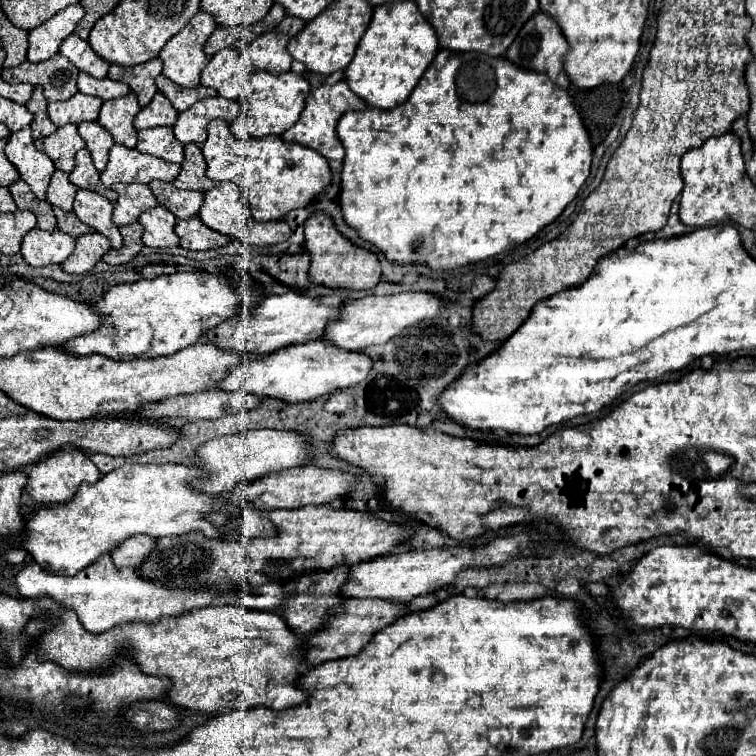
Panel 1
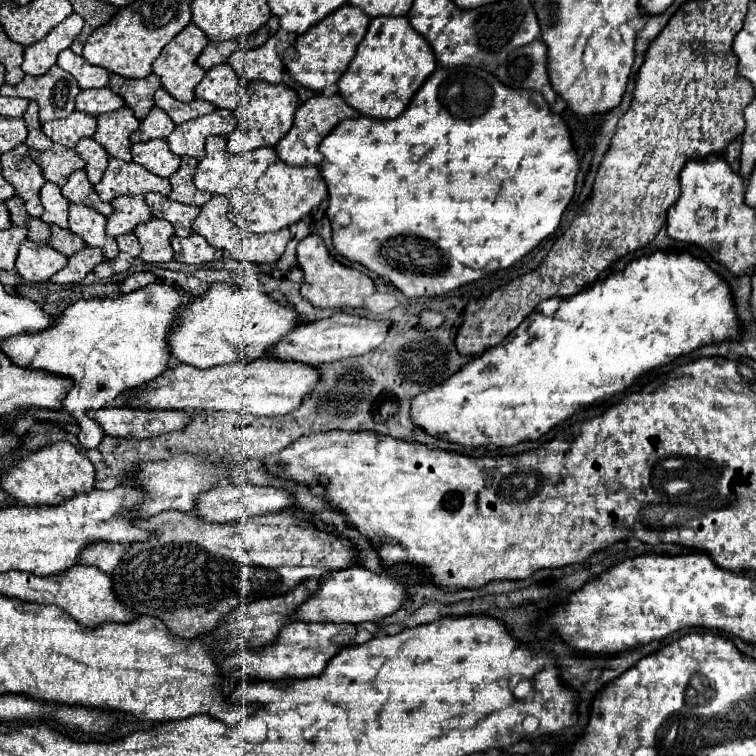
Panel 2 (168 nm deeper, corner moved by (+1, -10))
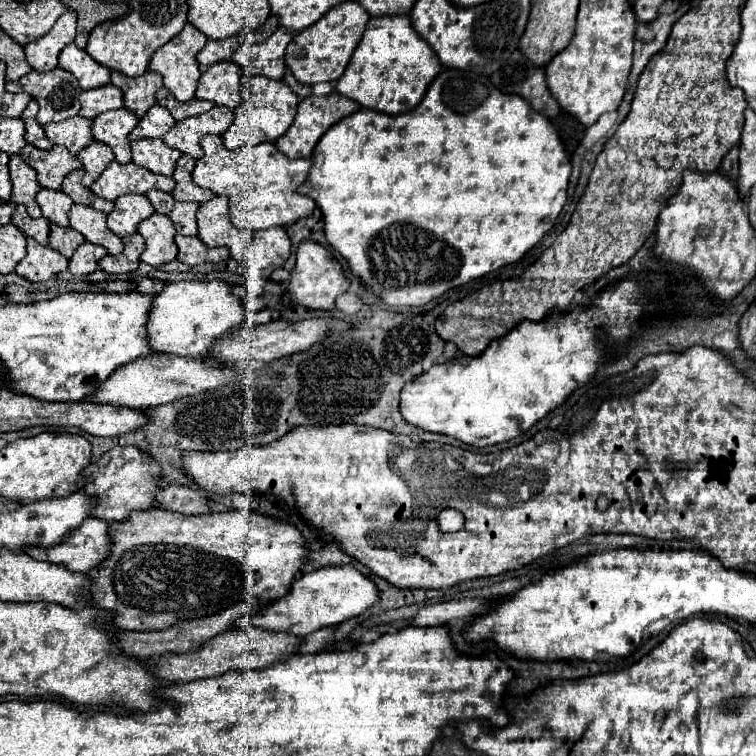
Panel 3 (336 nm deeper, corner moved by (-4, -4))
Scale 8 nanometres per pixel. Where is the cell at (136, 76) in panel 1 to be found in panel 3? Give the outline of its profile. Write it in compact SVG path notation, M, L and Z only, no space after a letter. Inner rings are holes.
M151 70L137 78L129 78L121 72L113 72L111 84L121 88L125 108L133 110L141 118L155 104L155 92L163 86L163 76L157 72L151 72Z

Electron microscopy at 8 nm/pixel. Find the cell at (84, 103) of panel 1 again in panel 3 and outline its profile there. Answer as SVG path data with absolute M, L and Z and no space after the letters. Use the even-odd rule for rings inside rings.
M73 116L63 122L49 122L43 126L43 130L49 140L65 146L71 154L79 154L79 150L83 150L83 146L93 140L91 124L91 118Z

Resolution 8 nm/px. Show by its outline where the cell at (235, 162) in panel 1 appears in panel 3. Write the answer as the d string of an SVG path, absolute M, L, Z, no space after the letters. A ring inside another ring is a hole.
M217 134L201 138L201 146L205 154L195 164L193 182L229 198L229 216L237 228L255 232L271 226L291 226L315 210L315 200L307 194L299 194L299 186L309 178L311 160L287 158L273 142L227 150Z

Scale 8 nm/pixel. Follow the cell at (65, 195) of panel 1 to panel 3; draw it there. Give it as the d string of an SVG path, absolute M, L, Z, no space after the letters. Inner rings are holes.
M41 188L37 194L37 204L47 220L59 226L69 226L69 208L73 206L73 200L65 192Z

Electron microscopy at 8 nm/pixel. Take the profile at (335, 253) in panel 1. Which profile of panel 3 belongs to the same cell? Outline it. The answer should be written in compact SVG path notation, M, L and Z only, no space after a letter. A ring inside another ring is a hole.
M303 240L297 248L297 264L291 274L291 284L287 286L287 296L291 302L297 302L311 310L333 310L337 296L345 294L351 286L345 268L315 240Z

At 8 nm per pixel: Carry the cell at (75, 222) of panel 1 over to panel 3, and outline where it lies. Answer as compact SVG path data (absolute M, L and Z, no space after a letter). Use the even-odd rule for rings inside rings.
M51 224L51 232L49 232L49 246L57 252L61 252L65 258L71 258L73 252L77 250L77 246L81 246L85 242L83 234L79 234L73 228L63 228L57 224Z

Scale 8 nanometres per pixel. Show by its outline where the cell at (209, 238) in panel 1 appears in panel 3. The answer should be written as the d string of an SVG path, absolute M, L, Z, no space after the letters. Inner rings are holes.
M175 236L175 244L179 248L179 256L177 260L195 266L195 264L203 264L203 262L219 262L229 258L229 250L225 246L221 248L209 248L201 242L199 236Z

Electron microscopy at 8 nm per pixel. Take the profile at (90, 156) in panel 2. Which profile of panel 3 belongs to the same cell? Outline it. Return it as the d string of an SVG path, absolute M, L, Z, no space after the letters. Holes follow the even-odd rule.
M93 140L89 146L85 146L85 148L79 152L77 158L83 162L85 172L87 172L81 182L83 182L85 186L91 186L91 184L99 178L99 174L109 166L109 162L113 160L113 152L111 152L109 146Z

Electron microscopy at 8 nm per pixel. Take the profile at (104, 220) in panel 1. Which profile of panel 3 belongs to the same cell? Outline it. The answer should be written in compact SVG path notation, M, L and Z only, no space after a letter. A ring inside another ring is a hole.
M73 204L69 210L69 220L71 220L71 228L81 232L85 240L105 246L109 254L119 254L123 250L121 238L107 228L105 212L99 212L85 204Z

